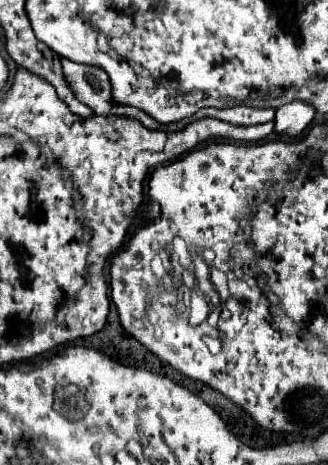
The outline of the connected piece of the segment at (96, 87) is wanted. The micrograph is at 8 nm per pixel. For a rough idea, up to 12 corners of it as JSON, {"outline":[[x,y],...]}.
{"outline":[[61,57],[75,97],[97,115],[133,117],[147,129],[181,131],[185,121],[159,125],[141,109],[115,103],[99,67]]}

